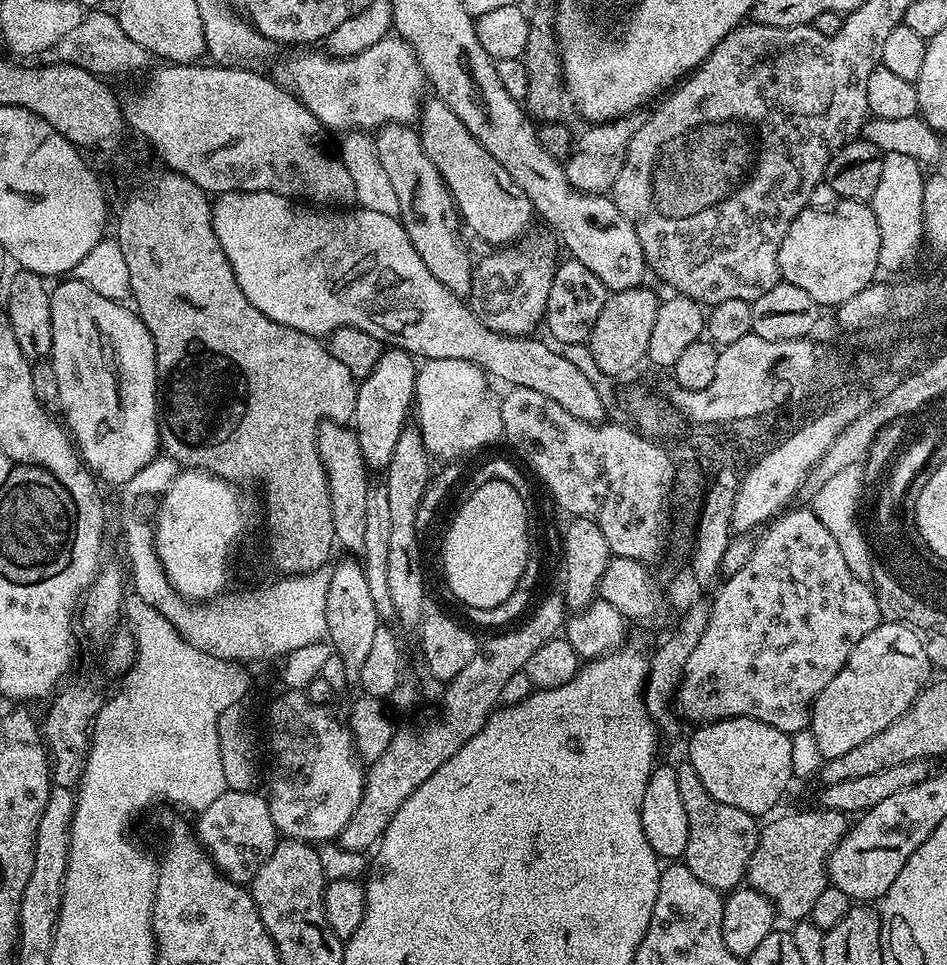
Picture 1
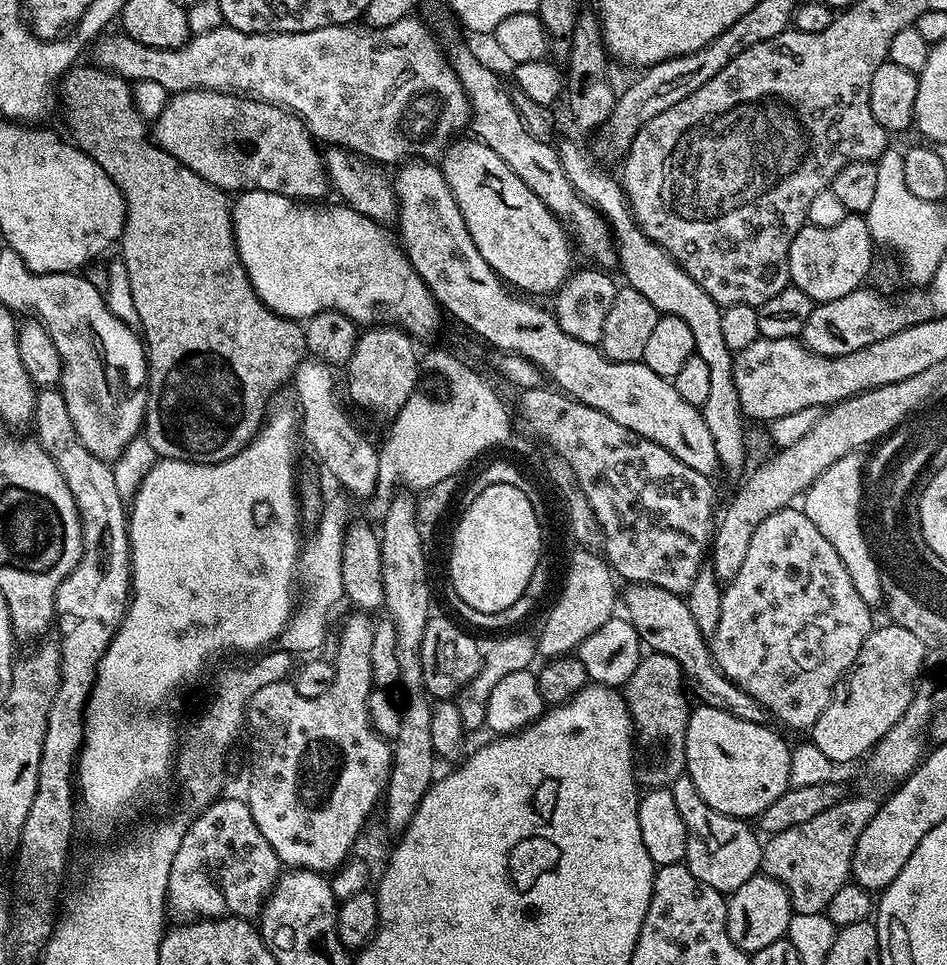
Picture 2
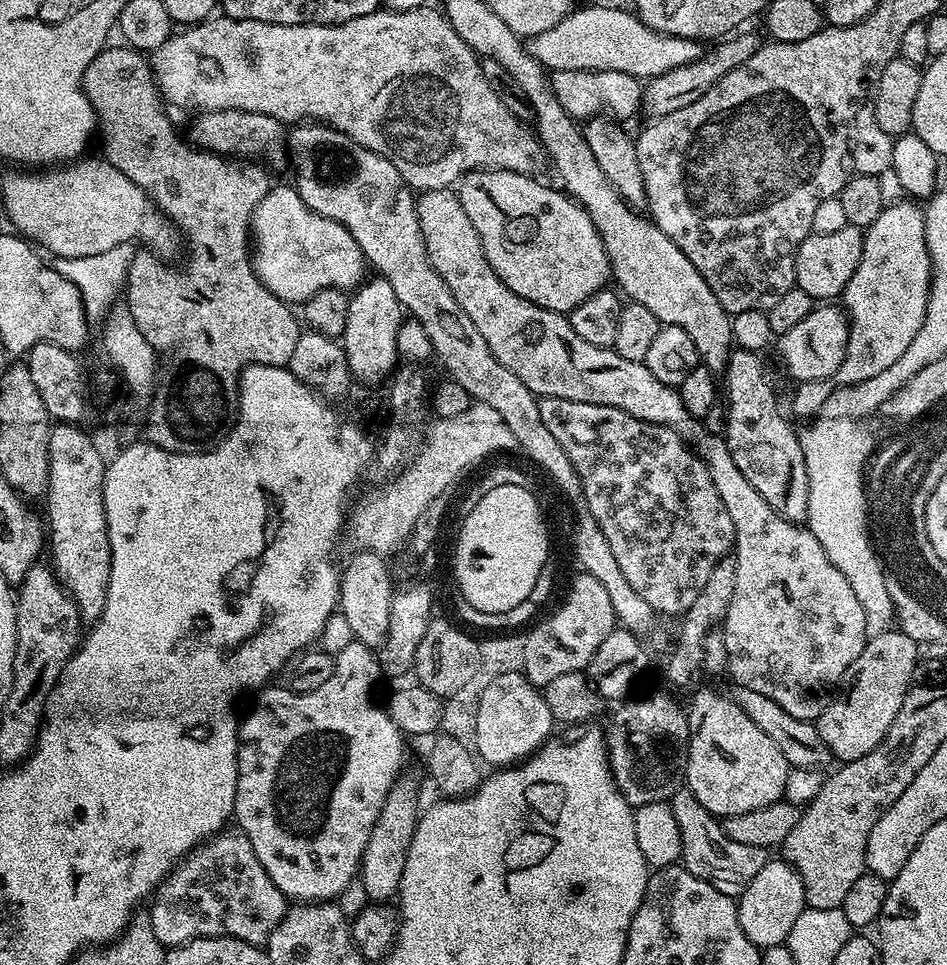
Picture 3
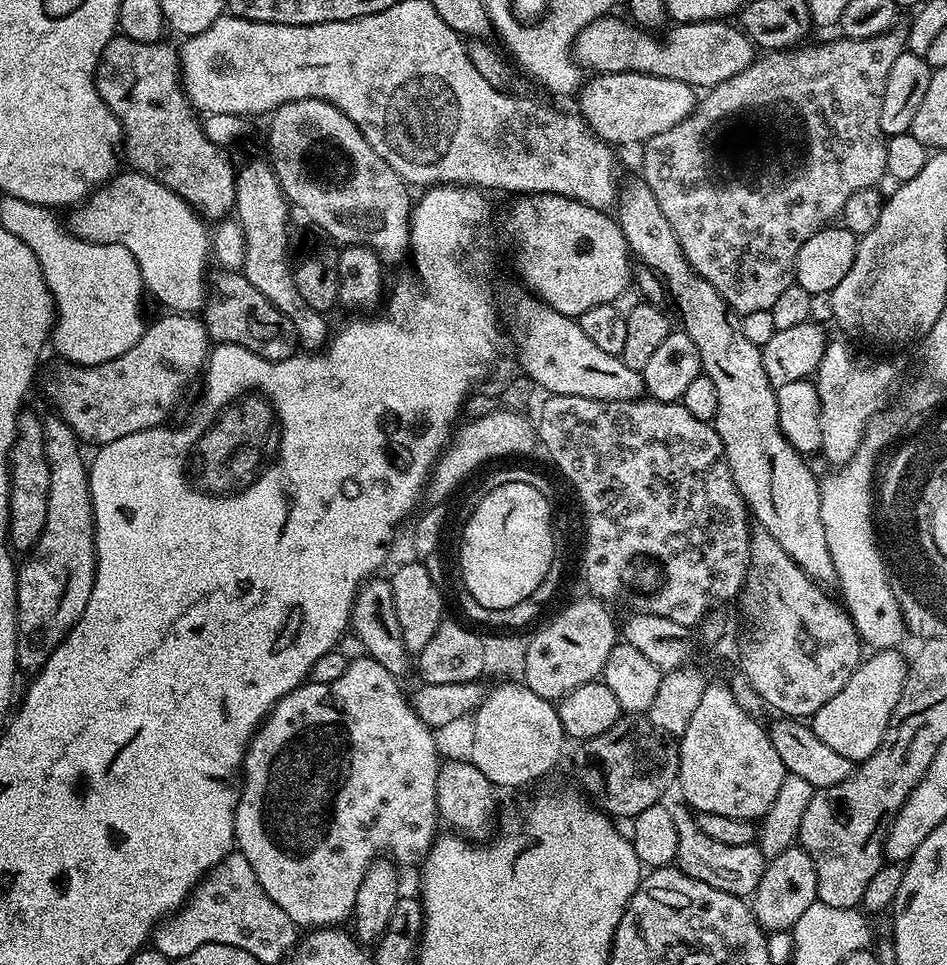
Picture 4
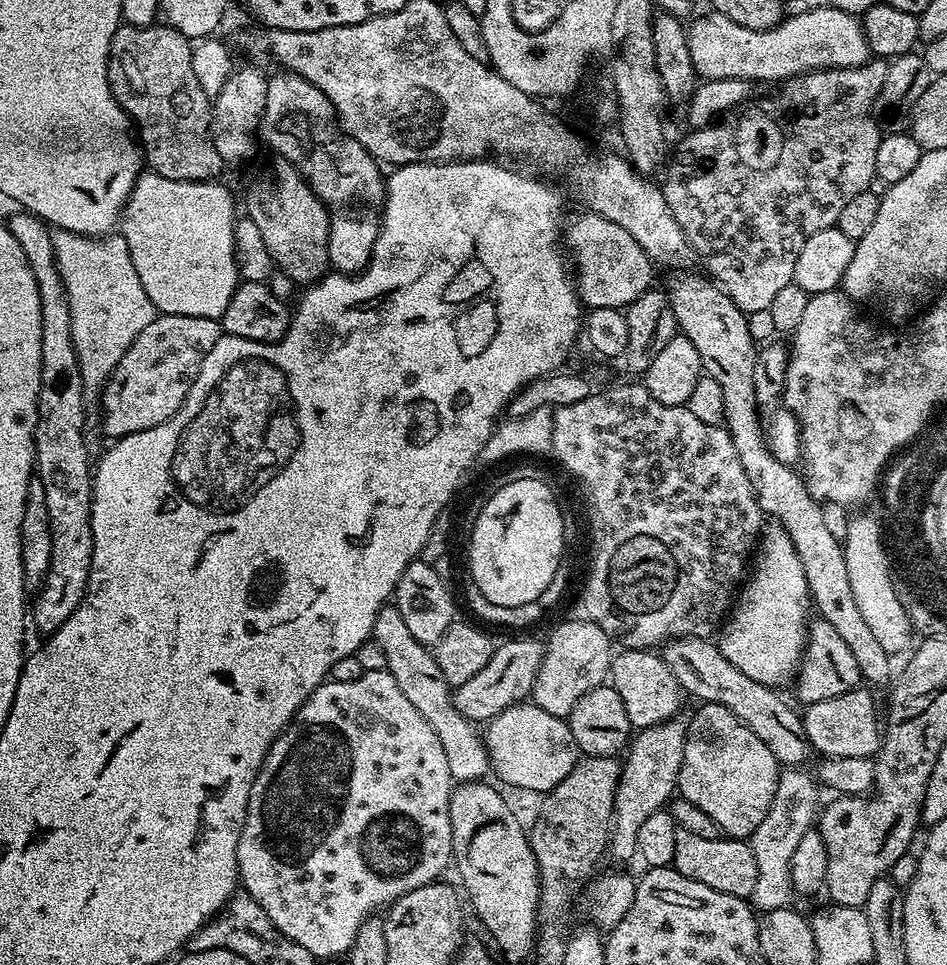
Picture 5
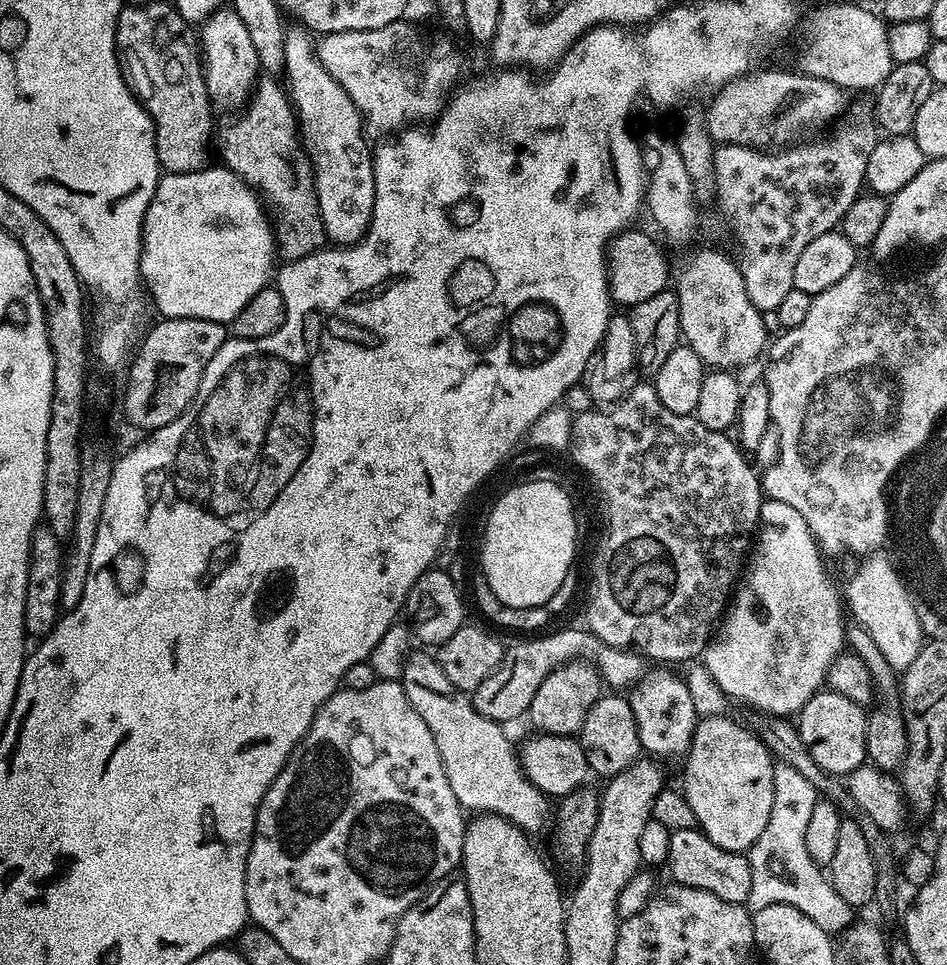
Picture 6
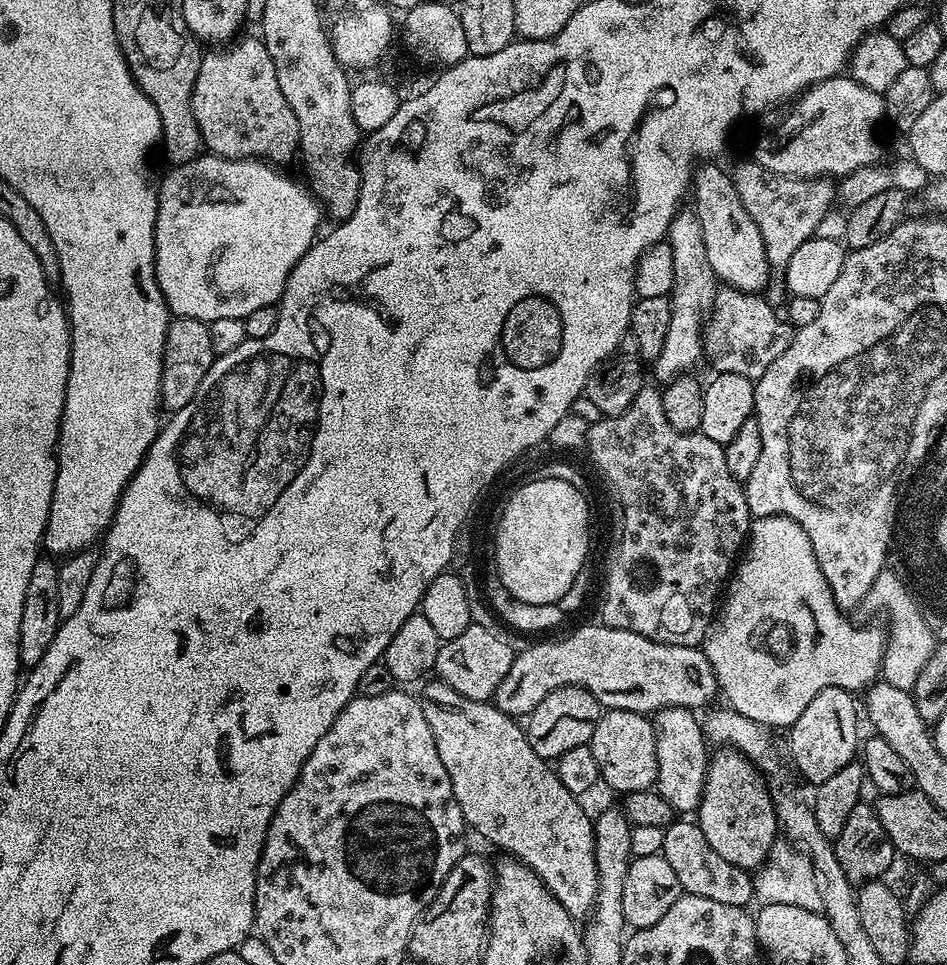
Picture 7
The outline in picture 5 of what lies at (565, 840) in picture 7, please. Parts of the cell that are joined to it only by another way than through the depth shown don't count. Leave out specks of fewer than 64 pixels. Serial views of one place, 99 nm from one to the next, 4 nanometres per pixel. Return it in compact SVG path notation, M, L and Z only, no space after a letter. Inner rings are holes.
M385 606L378 618L374 618L371 639L382 646L382 654L386 654L386 670L394 678L394 682L398 682L398 690L406 694L414 710L418 710L418 714L422 714L422 718L430 722L434 734L438 734L438 742L442 742L442 750L446 750L446 762L450 766L453 781L467 782L487 777L490 765L488 752L484 749L483 735L473 721L458 714L452 701L453 689L446 682L429 645L418 642L418 638L410 634L406 622L402 622L402 614L394 606Z

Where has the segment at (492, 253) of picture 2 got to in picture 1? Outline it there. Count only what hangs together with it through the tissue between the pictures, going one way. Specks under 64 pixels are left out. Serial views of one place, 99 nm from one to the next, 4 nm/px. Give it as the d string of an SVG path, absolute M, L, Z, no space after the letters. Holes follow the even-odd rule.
M439 98L425 99L418 117L418 131L422 150L426 150L426 158L438 166L438 174L442 174L463 227L492 244L488 246L517 243L534 221L530 198L522 194L510 174L502 170L500 163L472 137L470 130L462 126L458 114L454 114L454 110Z

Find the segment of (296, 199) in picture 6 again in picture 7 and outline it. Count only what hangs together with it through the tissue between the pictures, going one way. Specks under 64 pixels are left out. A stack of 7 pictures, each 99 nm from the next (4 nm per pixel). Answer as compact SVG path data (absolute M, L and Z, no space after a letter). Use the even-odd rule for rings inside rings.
M246 36L227 46L213 47L200 57L192 109L203 147L227 160L288 160L300 147L298 118L278 87L270 50L266 50L263 39Z

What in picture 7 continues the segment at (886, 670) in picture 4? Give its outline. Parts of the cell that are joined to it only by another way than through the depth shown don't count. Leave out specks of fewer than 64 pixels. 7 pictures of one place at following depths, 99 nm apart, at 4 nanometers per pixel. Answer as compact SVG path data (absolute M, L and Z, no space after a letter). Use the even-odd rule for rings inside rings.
M827 688L814 698L810 698L810 706L802 710L798 722L794 722L788 736L788 748L792 751L792 760L796 763L796 768L812 783L812 786L818 786L826 782L826 778L831 778L833 774L838 774L842 766L853 763L857 759L858 749L862 744L862 735L860 736L860 720L856 717L856 708L858 712L858 700L851 692L845 688Z

